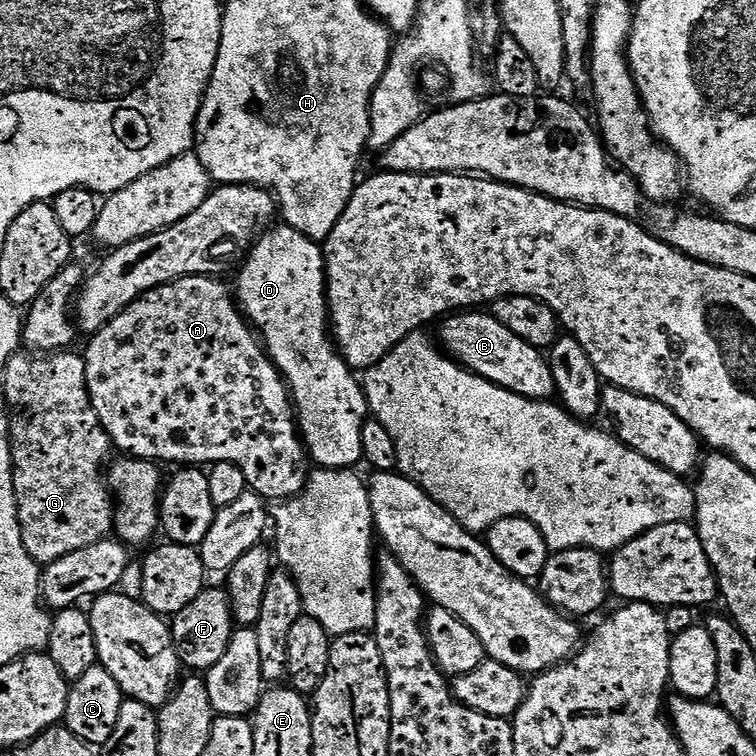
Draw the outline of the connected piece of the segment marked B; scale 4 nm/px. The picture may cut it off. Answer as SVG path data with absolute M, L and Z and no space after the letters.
M460 310L449 315L440 326L443 351L469 372L527 400L548 402L556 396L556 383L545 353L511 332L491 311Z

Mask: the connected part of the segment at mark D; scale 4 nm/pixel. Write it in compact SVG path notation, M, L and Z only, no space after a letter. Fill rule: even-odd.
M279 226L273 232L265 231L253 243L250 251L247 253L248 261L244 264L244 269L240 272L240 277L234 283L234 296L238 301L245 317L250 321L253 329L258 330L262 337L262 343L268 353L269 360L276 365L276 371L286 381L290 393L290 399L294 405L295 415L298 417L299 435L302 437L303 445L311 463L316 464L356 464L364 460L364 447L362 446L362 430L364 421L369 417L370 409L368 399L364 396L364 390L357 373L348 367L343 356L339 355L334 347L334 341L330 335L330 321L328 318L328 281L324 279L324 249L317 241L308 236L304 236L298 230L287 226Z

